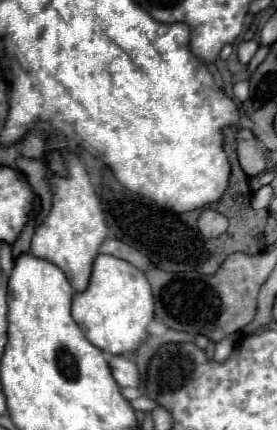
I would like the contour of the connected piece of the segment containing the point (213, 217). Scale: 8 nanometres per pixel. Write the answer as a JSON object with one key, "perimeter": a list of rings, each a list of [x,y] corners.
{"perimeter":[[[203,209],[199,215],[199,231],[203,233],[205,239],[213,239],[219,237],[221,233],[225,233],[227,227],[227,219],[215,211],[215,209]]]}

